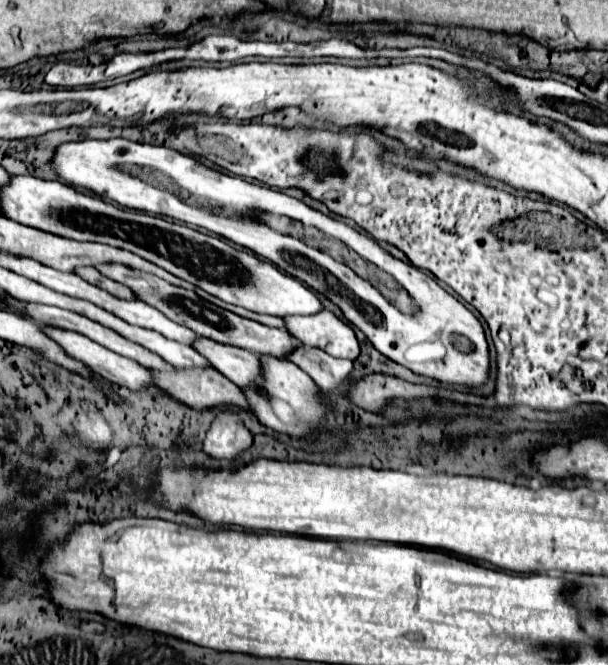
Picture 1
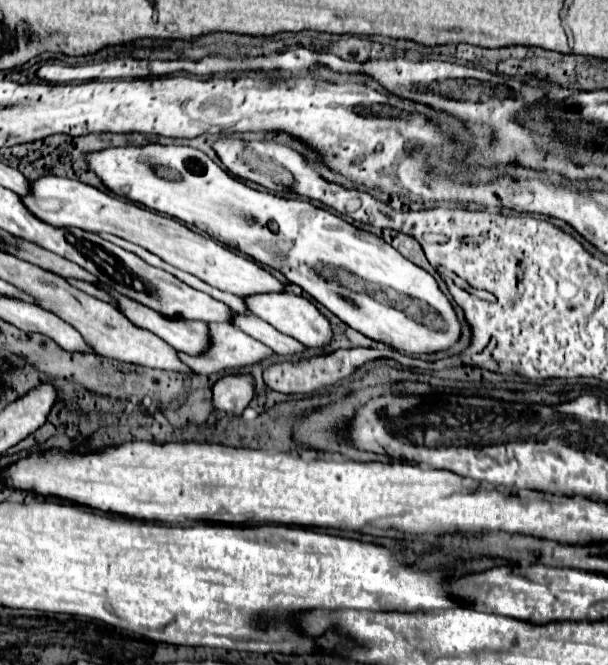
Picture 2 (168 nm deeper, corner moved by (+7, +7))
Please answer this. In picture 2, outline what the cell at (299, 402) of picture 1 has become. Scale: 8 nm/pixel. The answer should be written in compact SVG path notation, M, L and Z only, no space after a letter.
M210 324L210 328L212 340L216 340L212 356L184 356L184 360L188 360L198 374L210 376L232 368L248 368L274 356L266 344L254 340L232 324Z

